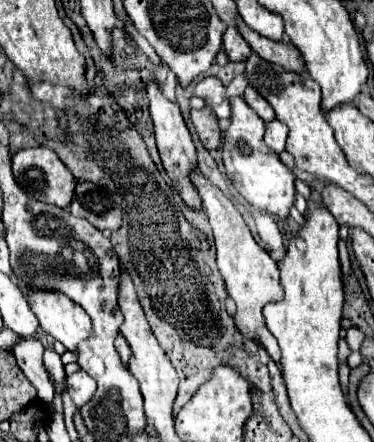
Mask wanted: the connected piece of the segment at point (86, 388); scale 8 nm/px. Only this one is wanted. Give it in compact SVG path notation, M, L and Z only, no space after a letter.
M75 372L71 376L67 376L67 386L69 386L69 394L73 398L73 402L77 404L77 408L83 408L95 394L95 380L87 374L87 372Z

